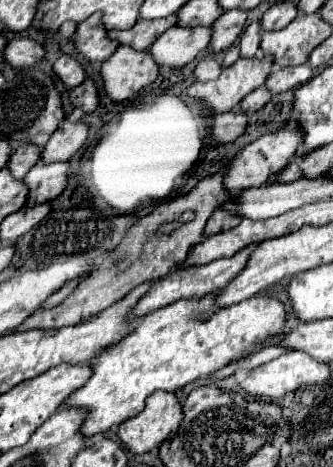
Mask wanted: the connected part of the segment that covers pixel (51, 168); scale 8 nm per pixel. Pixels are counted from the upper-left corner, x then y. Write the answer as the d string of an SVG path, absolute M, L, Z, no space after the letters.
M42 163L34 165L30 173L24 177L26 185L30 185L30 197L26 205L38 205L56 199L68 183L68 163Z

